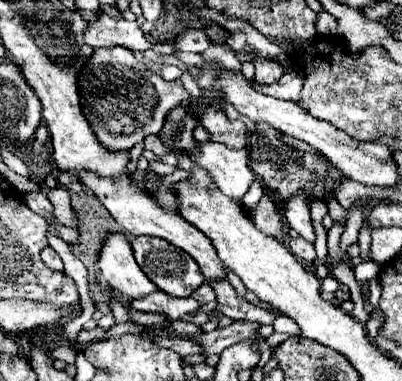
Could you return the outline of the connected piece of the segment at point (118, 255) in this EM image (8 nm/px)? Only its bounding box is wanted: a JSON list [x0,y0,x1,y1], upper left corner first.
[98,234,158,300]

